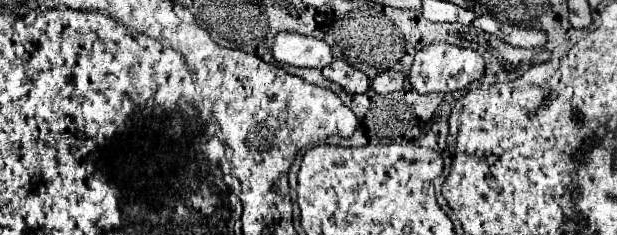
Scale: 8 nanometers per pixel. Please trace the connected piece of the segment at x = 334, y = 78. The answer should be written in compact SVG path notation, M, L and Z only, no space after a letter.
M333 60L327 68L323 68L323 76L327 80L343 86L351 94L363 94L369 90L367 74L363 74L361 70L355 70L353 66L349 66L343 60Z

